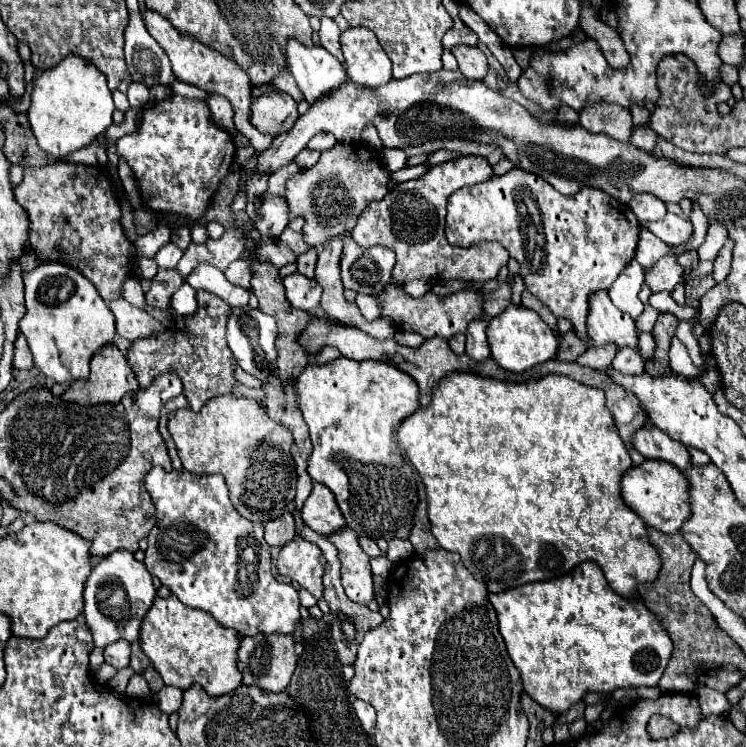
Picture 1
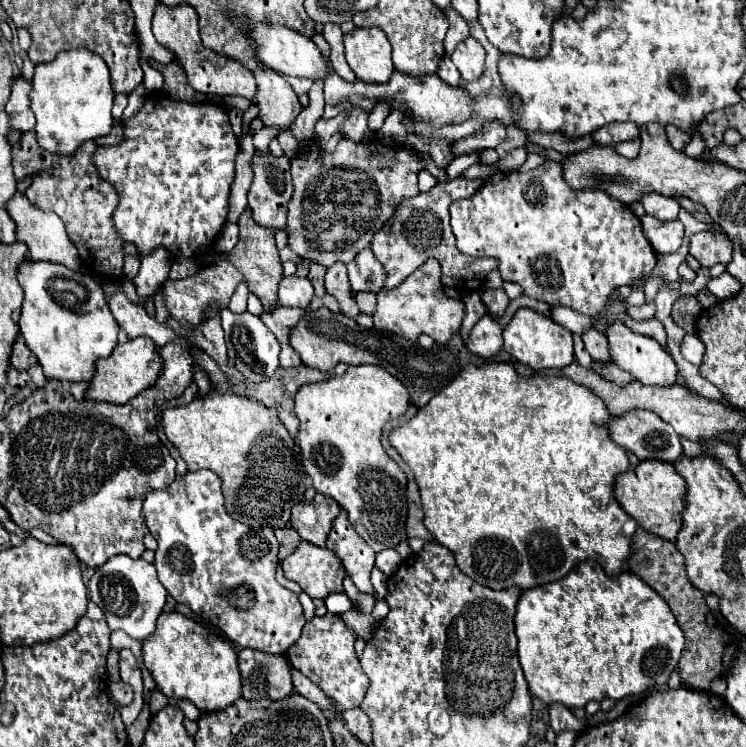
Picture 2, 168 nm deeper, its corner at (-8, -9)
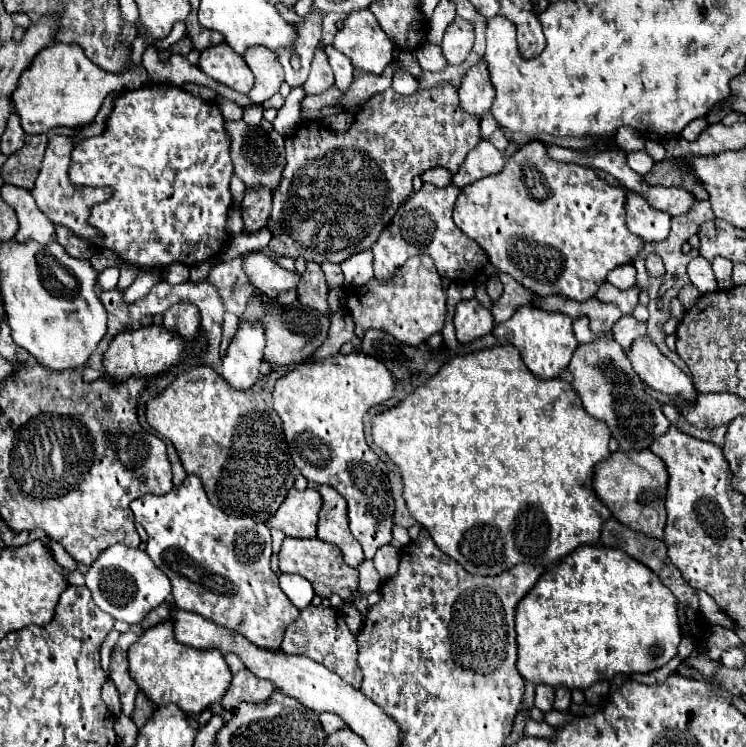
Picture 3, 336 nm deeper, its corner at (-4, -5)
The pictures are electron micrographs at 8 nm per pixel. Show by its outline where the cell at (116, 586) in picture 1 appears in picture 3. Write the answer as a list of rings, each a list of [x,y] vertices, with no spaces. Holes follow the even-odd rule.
[[[114,544],[100,554],[100,558],[86,572],[86,588],[92,592],[92,598],[100,610],[110,614],[114,620],[122,620],[128,624],[138,624],[152,608],[170,600],[168,576],[156,564],[152,564],[152,558],[144,550],[138,550],[138,548],[134,550],[134,548],[128,548],[124,544]]]

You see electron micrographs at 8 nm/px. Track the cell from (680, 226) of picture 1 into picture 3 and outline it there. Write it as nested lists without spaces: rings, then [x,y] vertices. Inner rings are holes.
[[[640,194],[626,196],[626,226],[646,242],[666,240],[670,234],[670,214],[652,208]]]

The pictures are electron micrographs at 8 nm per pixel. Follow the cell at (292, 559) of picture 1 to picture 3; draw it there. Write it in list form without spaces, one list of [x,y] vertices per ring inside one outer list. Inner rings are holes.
[[[284,538],[282,550],[278,556],[280,556],[280,570],[286,574],[300,574],[306,580],[310,580],[314,592],[320,598],[328,598],[332,594],[338,594],[344,602],[352,602],[360,596],[358,570],[344,562],[340,550],[336,550],[336,546],[332,546],[320,538],[310,538],[310,540]]]

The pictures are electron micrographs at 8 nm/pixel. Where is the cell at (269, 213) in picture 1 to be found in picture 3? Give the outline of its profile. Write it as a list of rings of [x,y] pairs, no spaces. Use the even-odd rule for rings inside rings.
[[[226,120],[226,130],[230,136],[230,158],[234,172],[246,186],[268,186],[276,188],[284,170],[284,138],[276,130],[264,130],[260,126],[250,126],[244,120]]]

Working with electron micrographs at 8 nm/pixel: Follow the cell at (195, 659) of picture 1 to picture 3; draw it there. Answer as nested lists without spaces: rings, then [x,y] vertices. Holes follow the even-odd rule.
[[[160,622],[148,628],[138,642],[128,648],[128,672],[154,706],[176,704],[184,714],[200,714],[218,702],[232,680],[228,664],[220,650],[196,650],[174,640],[172,622]]]

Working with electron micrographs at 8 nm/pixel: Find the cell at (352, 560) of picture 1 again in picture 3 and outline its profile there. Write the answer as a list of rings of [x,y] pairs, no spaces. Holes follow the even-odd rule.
[[[316,486],[316,490],[322,496],[322,508],[318,514],[318,538],[336,544],[350,566],[362,564],[364,552],[360,550],[360,544],[356,542],[356,538],[352,538],[352,532],[348,530],[344,498],[340,498],[340,494],[336,494],[336,490],[332,490],[330,486]]]

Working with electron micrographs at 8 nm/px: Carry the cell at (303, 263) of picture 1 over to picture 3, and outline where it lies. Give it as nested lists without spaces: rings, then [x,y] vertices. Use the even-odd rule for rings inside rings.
[[[308,262],[306,272],[300,276],[300,302],[318,310],[320,314],[332,314],[328,304],[328,286],[321,266],[316,262]]]

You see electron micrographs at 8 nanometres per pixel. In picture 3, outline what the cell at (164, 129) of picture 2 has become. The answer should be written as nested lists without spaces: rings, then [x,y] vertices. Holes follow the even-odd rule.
[[[152,84],[122,92],[116,98],[104,132],[76,144],[68,176],[76,188],[96,184],[114,186],[114,198],[92,206],[88,222],[98,230],[104,246],[124,262],[140,270],[162,270],[174,262],[192,266],[216,256],[230,240],[226,220],[232,204],[230,178],[234,170],[228,148],[224,118],[214,102],[192,96],[172,84]]]

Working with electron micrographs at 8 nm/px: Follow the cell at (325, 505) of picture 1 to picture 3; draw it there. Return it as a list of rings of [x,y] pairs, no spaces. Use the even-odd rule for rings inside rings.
[[[314,488],[288,492],[288,498],[280,504],[280,510],[268,520],[268,526],[282,530],[286,536],[292,538],[314,538],[316,536],[316,522],[320,512],[322,498]]]

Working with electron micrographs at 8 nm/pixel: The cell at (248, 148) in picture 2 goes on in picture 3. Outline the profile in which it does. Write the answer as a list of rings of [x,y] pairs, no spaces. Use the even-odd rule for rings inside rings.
[[[250,104],[244,110],[244,122],[252,124],[252,126],[258,126],[260,120],[262,120],[262,104]]]

